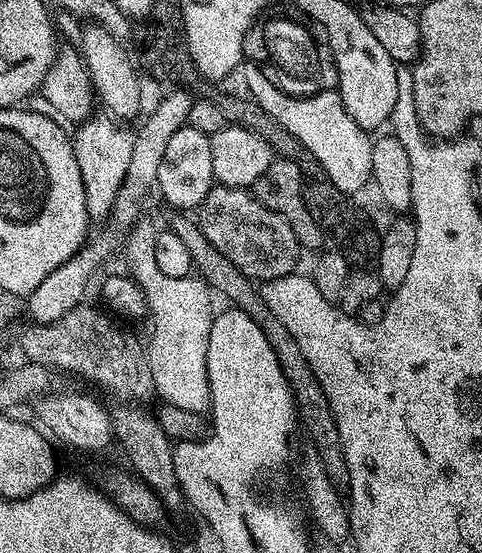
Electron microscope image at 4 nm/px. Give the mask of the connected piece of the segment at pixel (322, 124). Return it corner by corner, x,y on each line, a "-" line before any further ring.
259,65
249,66
250,74
246,81
250,84
249,96
258,102
260,107
284,131
292,136
306,148
308,153
324,167
328,179
340,191
348,195
358,195
365,185
372,181
372,147
374,146
371,134
348,115
341,96
337,92
319,91
313,97
291,95
271,74
266,73

